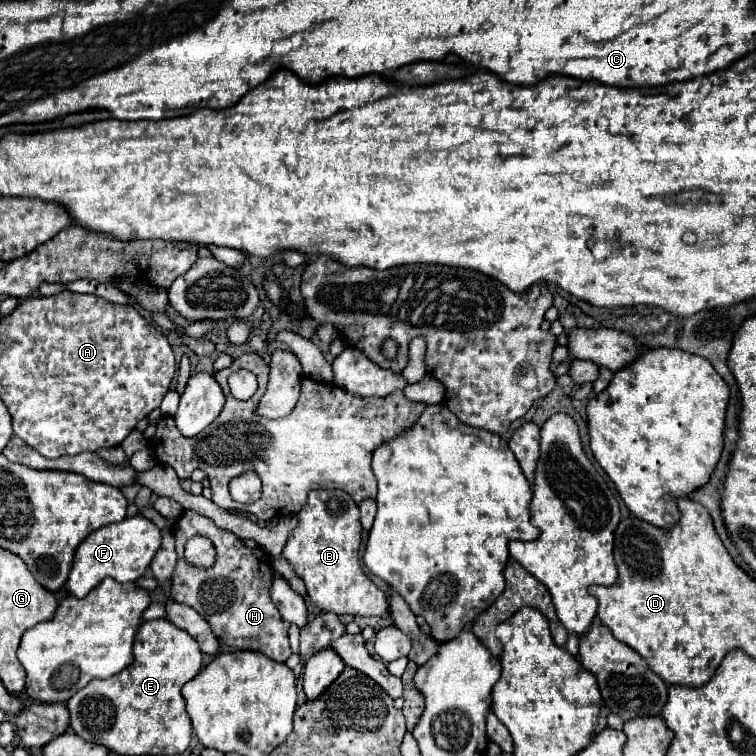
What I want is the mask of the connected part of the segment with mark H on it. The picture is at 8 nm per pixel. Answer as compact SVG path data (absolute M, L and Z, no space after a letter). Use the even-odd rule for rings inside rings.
M184 511L184 515L174 525L176 535L176 553L178 563L170 579L170 593L172 599L178 603L186 603L192 609L196 609L212 627L216 637L226 645L234 649L252 649L268 655L274 661L286 661L292 655L290 643L288 643L288 623L284 623L280 611L272 603L270 597L270 579L272 579L272 557L264 549L248 549L242 539L238 539L234 533L218 529L212 519L196 513L196 511ZM194 535L206 535L212 537L216 545L216 563L212 569L198 571L192 569L182 553L184 545Z

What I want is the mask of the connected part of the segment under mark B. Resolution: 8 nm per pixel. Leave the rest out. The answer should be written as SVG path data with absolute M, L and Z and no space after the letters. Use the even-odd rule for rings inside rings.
M314 489L308 493L308 501L296 519L298 525L290 531L282 555L304 581L312 603L322 611L338 615L350 613L358 617L372 617L388 613L388 599L384 591L366 577L360 565L362 525L358 505L352 497L340 489Z

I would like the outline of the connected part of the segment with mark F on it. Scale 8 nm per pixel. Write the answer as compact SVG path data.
M140 515L126 517L120 523L96 529L76 549L74 565L66 581L66 591L80 599L86 597L104 577L112 577L120 583L136 581L150 567L152 555L156 555L158 547L160 547L160 529L150 519Z

